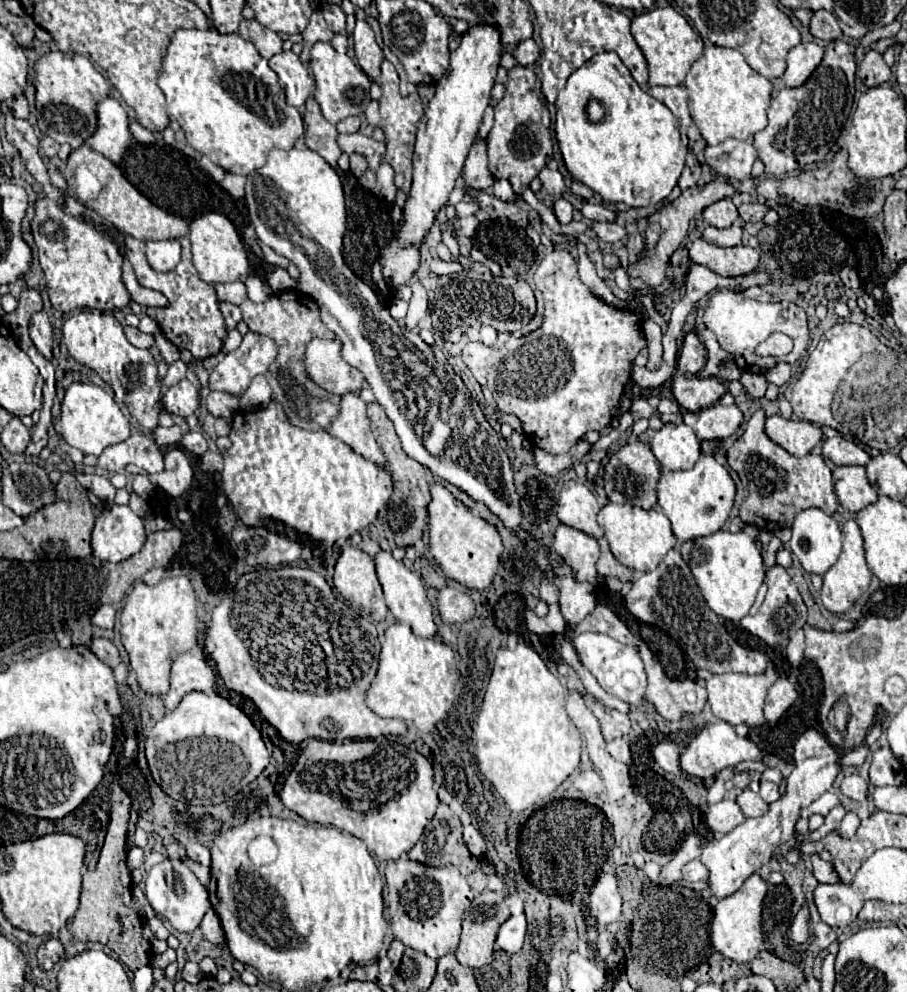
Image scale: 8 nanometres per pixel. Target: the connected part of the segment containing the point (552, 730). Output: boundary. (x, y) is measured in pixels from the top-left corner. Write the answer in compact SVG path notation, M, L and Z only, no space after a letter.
M520 640L514 650L508 648L498 650L490 682L486 688L486 696L476 718L474 738L480 772L492 782L492 786L498 790L498 794L504 798L506 806L512 812L542 808L546 804L546 796L550 796L580 764L582 736L566 716L564 704L566 704L566 690L530 646L526 646Z

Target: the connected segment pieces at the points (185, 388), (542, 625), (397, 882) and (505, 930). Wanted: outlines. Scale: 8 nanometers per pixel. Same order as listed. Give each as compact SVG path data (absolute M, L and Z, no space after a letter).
M184 378L176 386L172 386L170 390L164 392L162 402L168 412L188 418L198 410L198 390L192 382L188 382Z
M550 604L550 612L544 618L538 618L534 610L526 610L524 620L528 630L536 634L556 634L556 632L564 632L566 628L566 622L562 622L562 612L558 604Z
M408 858L388 862L388 914L394 938L404 946L426 952L438 960L446 954L454 954L460 942L462 918L474 900L474 892L456 866L426 866Z
M512 914L502 924L502 928L498 930L496 944L508 954L516 954L516 952L520 952L520 948L524 944L524 936L526 936L526 918L524 918L524 914Z

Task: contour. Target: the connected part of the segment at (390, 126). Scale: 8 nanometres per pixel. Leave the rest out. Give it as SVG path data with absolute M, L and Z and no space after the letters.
M388 60L382 62L382 74L378 78L378 84L382 88L382 98L380 98L380 116L382 116L382 120L380 120L380 128L386 134L386 156L384 156L384 160L398 174L404 174L406 184L410 184L414 138L416 138L418 120L424 116L424 106L422 106L420 98L404 98L404 96L400 96L400 92L398 92L398 72Z

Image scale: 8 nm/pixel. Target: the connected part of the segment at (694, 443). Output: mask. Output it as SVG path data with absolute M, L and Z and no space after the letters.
M664 424L654 434L650 446L666 470L690 470L700 458L700 442L686 424Z

